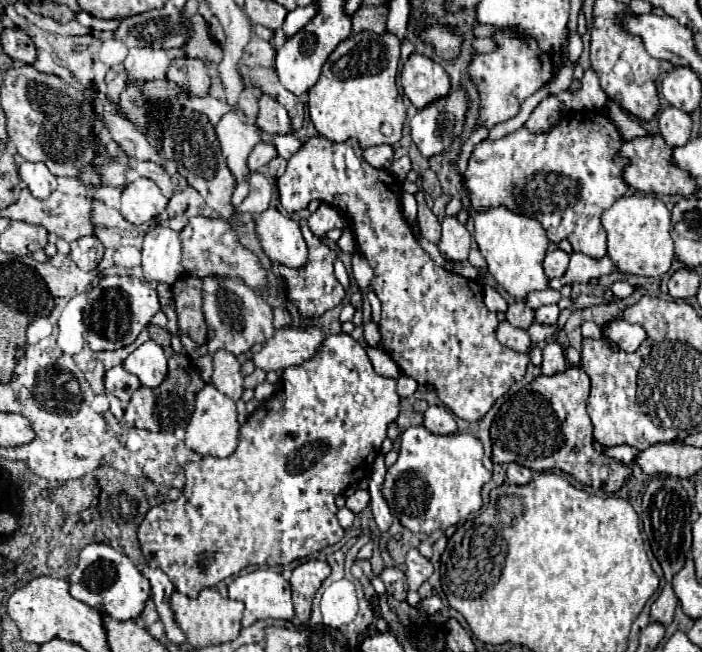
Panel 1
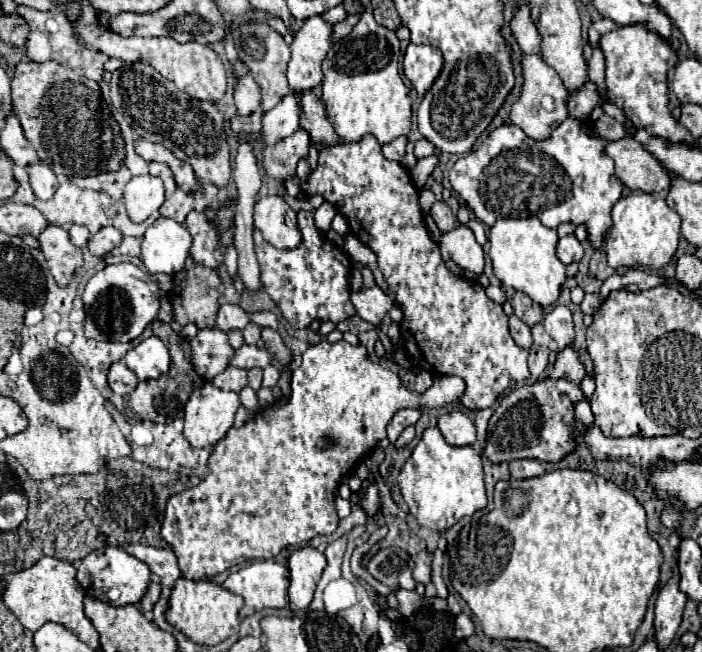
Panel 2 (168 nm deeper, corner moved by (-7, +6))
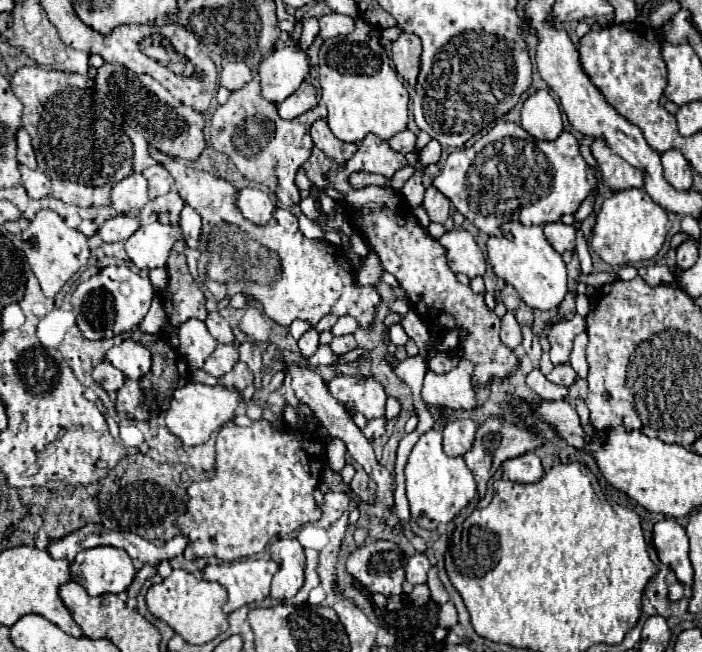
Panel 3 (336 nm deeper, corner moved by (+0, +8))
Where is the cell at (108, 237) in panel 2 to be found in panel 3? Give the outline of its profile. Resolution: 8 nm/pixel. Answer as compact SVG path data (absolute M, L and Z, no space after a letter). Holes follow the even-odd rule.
M122 215L122 217L108 219L108 221L98 229L98 235L100 235L100 239L106 241L106 243L126 241L138 227L140 227L140 221L136 219L136 215Z

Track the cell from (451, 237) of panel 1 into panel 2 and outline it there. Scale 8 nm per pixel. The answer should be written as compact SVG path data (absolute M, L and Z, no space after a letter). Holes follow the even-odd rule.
M457 225L453 231L445 233L439 239L439 247L445 261L453 261L461 269L467 269L475 275L483 273L483 265L485 265L483 249L475 241L475 235L469 227Z

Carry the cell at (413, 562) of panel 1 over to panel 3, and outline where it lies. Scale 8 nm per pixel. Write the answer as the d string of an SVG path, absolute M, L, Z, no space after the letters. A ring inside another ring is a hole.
M416 553L414 557L408 559L408 565L406 565L406 581L410 581L412 585L426 583L428 569L430 569L428 557L424 553Z

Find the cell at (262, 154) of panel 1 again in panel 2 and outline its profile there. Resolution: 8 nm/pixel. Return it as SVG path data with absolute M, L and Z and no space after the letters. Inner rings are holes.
M285 95L271 111L263 115L263 139L267 143L277 143L285 139L299 127L299 95Z

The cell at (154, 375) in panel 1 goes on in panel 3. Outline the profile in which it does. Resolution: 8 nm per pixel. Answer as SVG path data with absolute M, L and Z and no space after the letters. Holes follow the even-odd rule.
M126 339L120 345L114 345L106 353L106 359L116 369L120 369L128 379L140 379L150 371L150 365L152 365L150 349L134 339Z

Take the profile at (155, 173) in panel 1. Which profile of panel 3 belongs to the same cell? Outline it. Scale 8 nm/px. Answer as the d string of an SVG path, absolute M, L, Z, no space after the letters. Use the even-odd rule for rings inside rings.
M162 165L148 167L144 171L144 177L148 179L148 195L150 195L150 199L166 195L172 189L172 185L174 185L172 175Z

